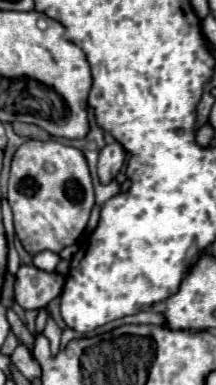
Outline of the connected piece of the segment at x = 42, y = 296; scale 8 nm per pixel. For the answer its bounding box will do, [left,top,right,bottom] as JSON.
[16,265,64,309]

